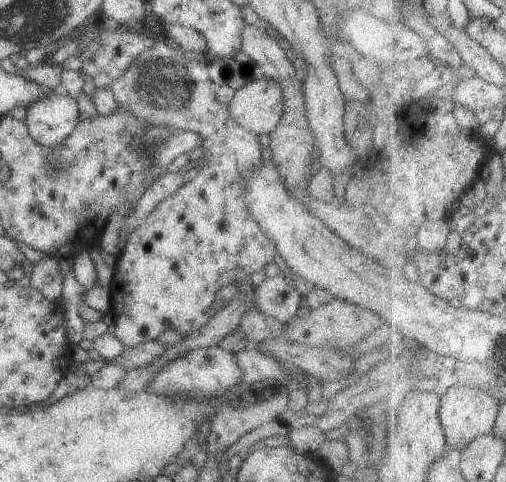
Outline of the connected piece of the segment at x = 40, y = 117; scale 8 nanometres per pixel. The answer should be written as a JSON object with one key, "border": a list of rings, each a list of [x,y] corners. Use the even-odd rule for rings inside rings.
{"border":[[[52,91],[47,98],[31,104],[29,108],[26,109],[26,118],[24,120],[25,126],[31,135],[31,138],[37,144],[41,146],[57,146],[61,144],[63,140],[66,140],[73,130],[75,130],[78,122],[80,112],[77,108],[76,100],[73,100],[71,96],[62,91]]]}

